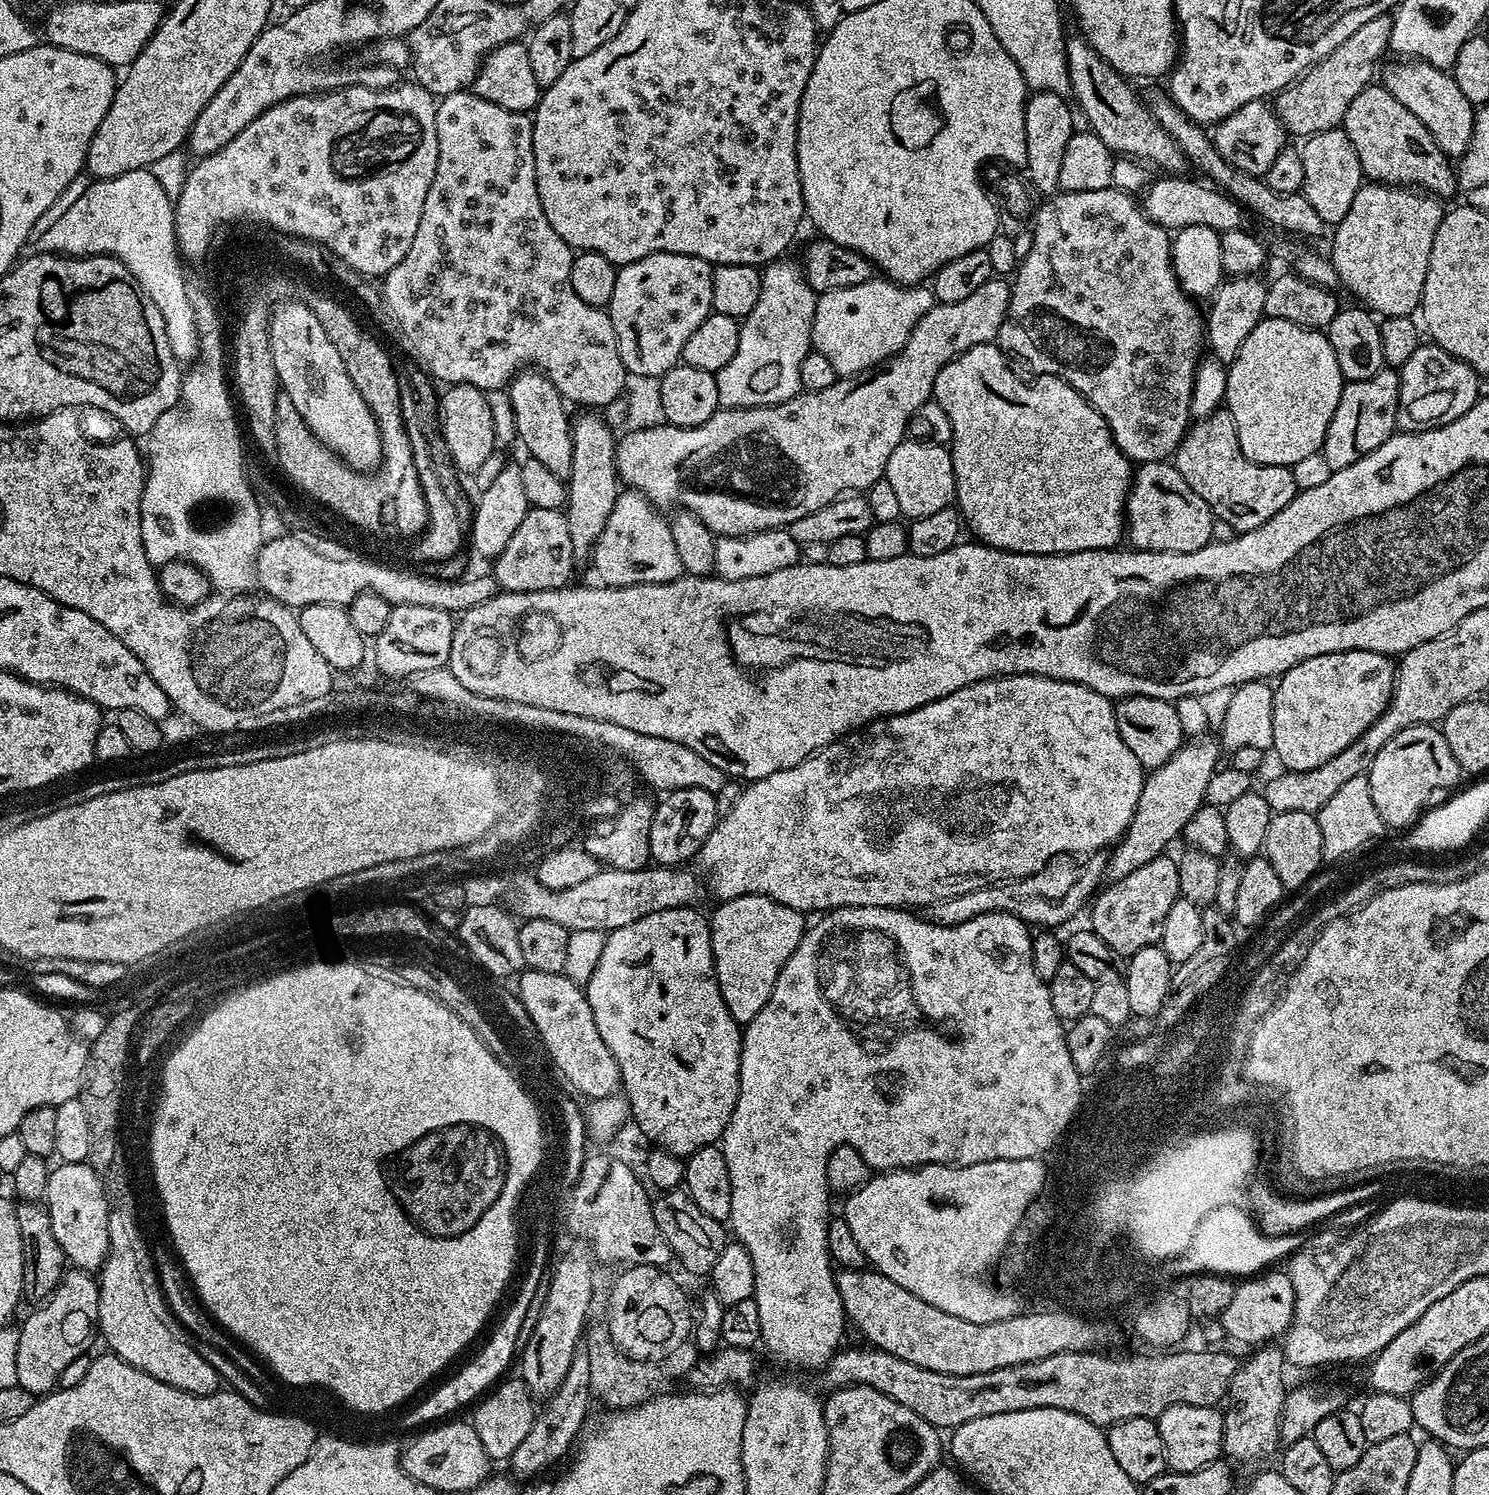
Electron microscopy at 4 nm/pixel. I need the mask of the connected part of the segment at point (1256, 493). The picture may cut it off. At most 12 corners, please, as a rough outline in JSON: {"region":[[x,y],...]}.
{"region":[[1227,407],[1199,417],[1174,463],[1213,517],[1249,532],[1298,491],[1255,464]]}

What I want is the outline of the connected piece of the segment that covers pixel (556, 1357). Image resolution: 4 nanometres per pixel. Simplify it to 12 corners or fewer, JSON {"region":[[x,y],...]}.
{"region":[[586,1252],[562,1262],[518,1360],[535,1397],[569,1373],[594,1300]]}

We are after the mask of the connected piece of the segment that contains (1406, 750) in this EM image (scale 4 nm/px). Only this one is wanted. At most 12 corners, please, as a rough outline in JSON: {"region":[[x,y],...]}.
{"region":[[1443,731],[1390,738],[1366,775],[1389,829],[1416,824],[1462,773]]}

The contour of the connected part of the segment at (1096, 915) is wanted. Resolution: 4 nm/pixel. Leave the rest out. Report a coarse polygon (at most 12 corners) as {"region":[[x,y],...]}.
{"region":[[1165,854],[1091,901],[1092,931],[1121,958],[1159,945],[1180,896]]}

